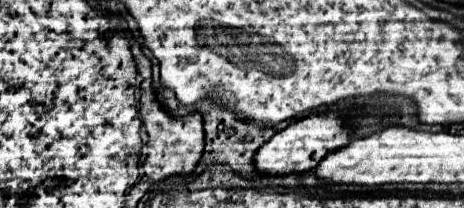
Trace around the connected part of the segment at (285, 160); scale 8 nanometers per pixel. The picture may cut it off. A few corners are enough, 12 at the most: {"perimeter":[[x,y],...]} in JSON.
{"perimeter":[[341,113],[277,131],[253,157],[257,173],[311,171],[351,133]]}

